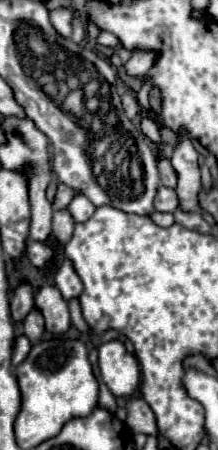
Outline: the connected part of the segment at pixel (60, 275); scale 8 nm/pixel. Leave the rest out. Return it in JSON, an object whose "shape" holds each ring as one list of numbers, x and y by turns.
{"shape":[[63,260,55,272,55,284,57,288,61,290,63,298,65,300,71,300,71,298,77,298,81,292,83,292,83,282,79,280,71,260]]}

